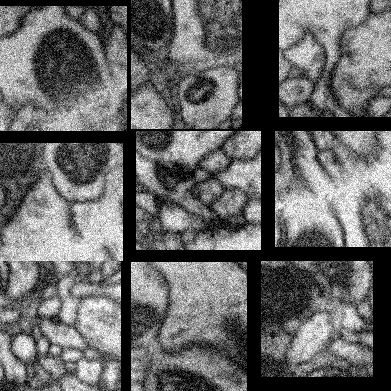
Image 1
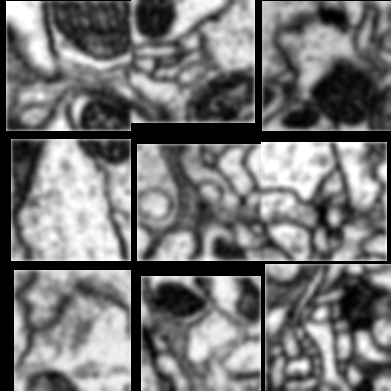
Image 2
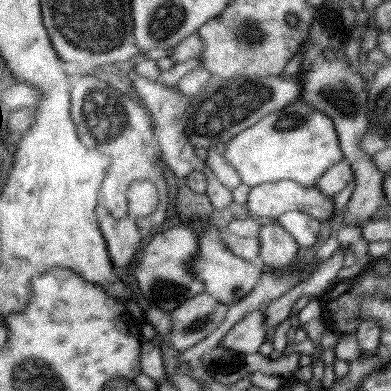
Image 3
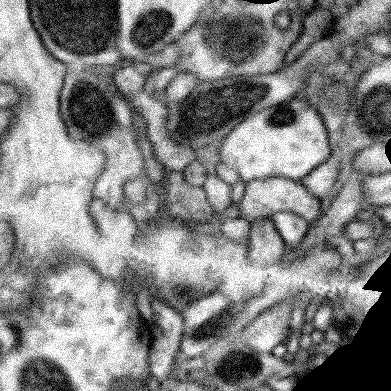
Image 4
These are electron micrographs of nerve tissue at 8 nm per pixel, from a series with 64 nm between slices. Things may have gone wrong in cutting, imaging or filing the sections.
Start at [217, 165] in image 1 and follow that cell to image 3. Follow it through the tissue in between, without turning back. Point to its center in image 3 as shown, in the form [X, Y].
[192, 47]

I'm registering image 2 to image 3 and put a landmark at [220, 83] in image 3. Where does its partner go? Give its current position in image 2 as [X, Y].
[215, 77]

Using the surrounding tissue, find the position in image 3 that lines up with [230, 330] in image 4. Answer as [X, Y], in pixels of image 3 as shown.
[219, 327]

